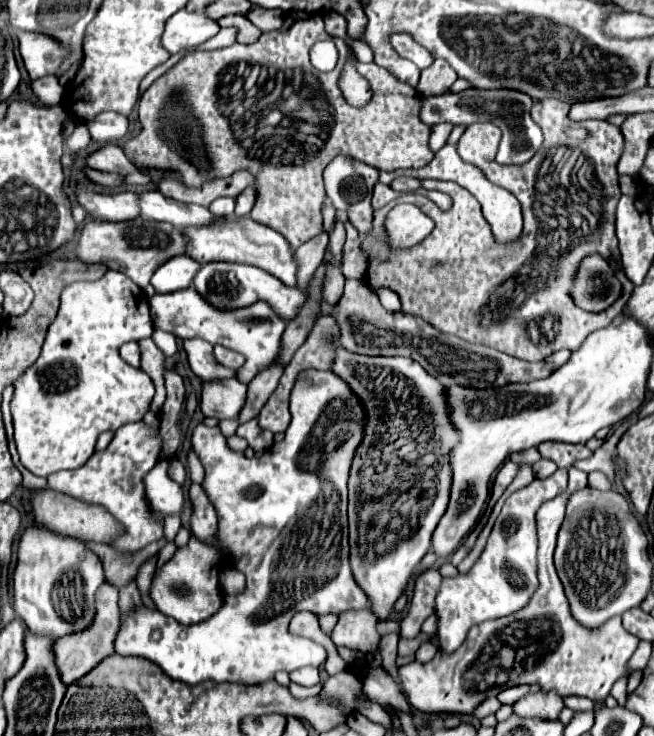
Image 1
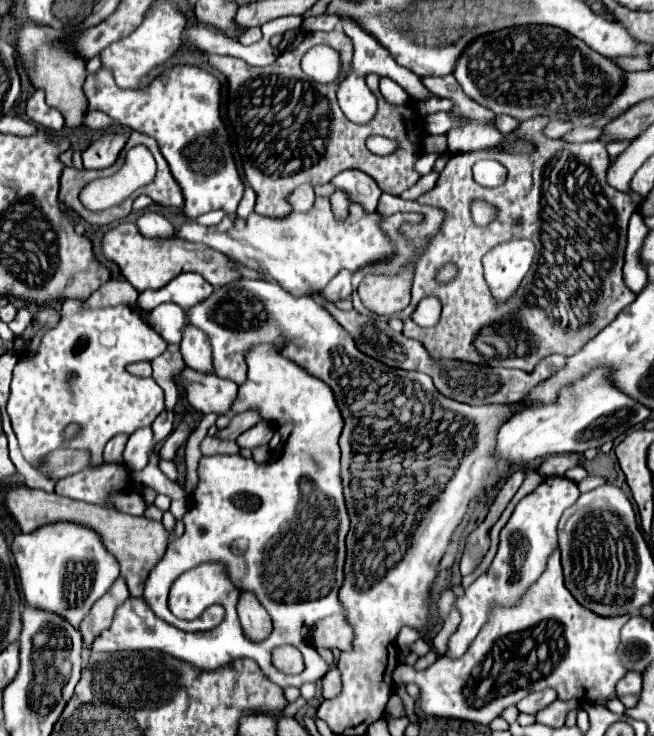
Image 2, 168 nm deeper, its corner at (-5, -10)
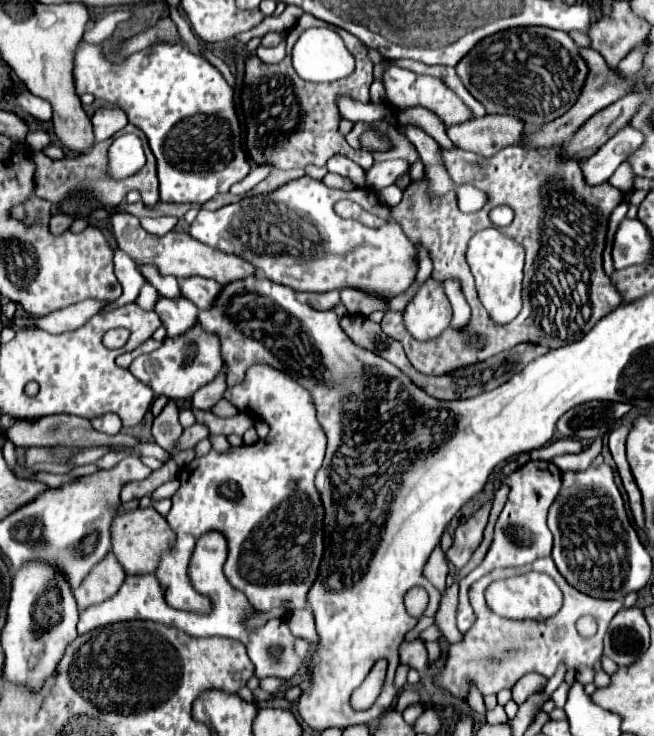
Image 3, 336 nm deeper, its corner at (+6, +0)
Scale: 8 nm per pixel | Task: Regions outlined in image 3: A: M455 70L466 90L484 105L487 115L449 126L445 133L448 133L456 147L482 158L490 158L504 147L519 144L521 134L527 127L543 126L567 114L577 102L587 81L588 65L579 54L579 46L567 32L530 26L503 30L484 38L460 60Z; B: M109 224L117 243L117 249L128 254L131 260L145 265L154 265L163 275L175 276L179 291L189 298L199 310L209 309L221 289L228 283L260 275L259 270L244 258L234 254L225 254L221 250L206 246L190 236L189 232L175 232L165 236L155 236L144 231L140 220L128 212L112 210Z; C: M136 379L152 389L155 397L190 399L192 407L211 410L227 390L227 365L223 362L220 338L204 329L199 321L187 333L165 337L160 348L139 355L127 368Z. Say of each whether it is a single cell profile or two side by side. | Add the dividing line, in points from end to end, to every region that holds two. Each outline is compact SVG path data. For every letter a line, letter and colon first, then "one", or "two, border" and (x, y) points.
A: two, border (487, 115), (514, 115), (527, 126)
B: two, border (178, 280), (182, 277), (199, 275), (215, 280), (222, 287)
C: two, border (224, 364), (220, 371), (208, 383), (201, 386), (190, 399)

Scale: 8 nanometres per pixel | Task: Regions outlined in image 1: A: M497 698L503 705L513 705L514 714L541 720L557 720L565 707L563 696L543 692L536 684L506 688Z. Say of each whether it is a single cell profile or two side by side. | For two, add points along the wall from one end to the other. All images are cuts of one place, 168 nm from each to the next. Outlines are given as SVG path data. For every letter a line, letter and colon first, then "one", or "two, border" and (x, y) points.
A: two, border (540, 691), (526, 693), (513, 705)

